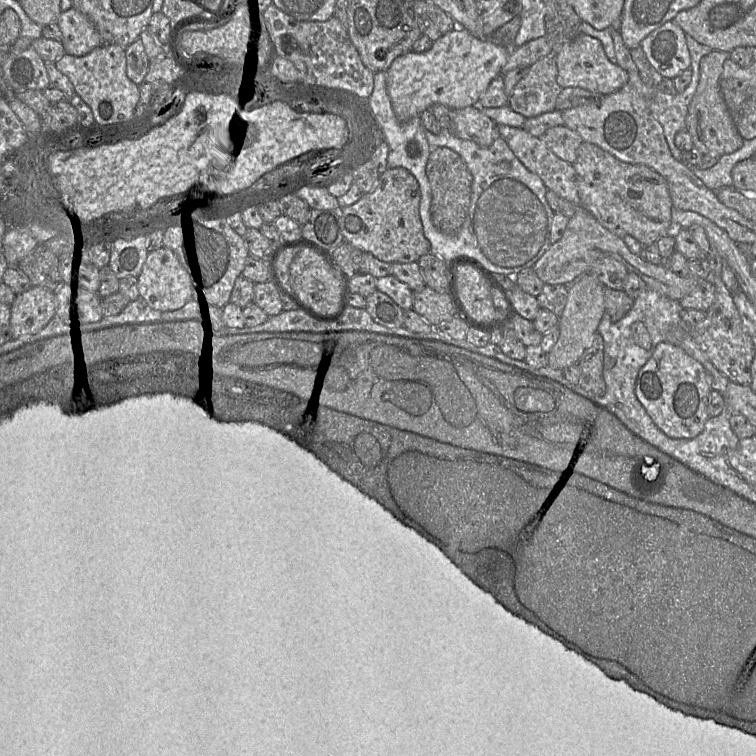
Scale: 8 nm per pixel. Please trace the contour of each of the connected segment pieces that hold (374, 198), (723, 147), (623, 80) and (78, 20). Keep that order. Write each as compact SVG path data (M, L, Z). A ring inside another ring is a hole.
M402 167L386 169L370 192L355 203L340 208L344 242L389 264L418 263L420 257L431 253L420 219L420 199L420 188L411 172Z
M713 50L700 61L699 82L694 96L688 106L686 130L691 136L694 147L704 156L726 155L740 149L744 139L740 136L720 90L720 76L723 64L729 53Z
M579 34L554 56L557 65L557 83L561 88L582 88L601 95L608 95L619 90L629 81L628 73L607 58L602 43L586 34Z
M71 7L67 11L61 12L58 19L57 25L62 32L62 45L65 49L65 53L72 56L85 56L90 53L93 49L102 45L116 45L116 44L103 44L103 40L95 28L91 20L80 12L78 9Z

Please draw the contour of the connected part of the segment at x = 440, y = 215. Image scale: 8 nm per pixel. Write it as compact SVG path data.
M447 147L432 148L426 165L426 174L432 195L432 223L439 232L455 235L468 216L473 177L460 155Z

